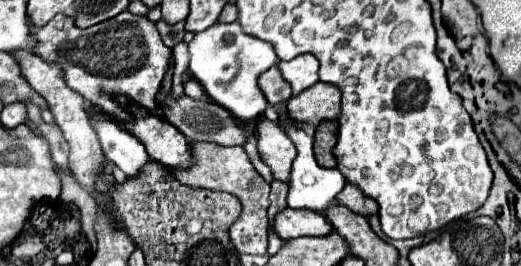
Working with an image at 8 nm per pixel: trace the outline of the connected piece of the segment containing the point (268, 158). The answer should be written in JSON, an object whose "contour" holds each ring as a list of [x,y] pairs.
{"contour":[[[260,116],[256,120],[256,130],[258,130],[260,158],[272,168],[272,174],[276,180],[286,182],[290,176],[292,162],[296,158],[294,142],[276,122],[270,122],[266,116]]]}

